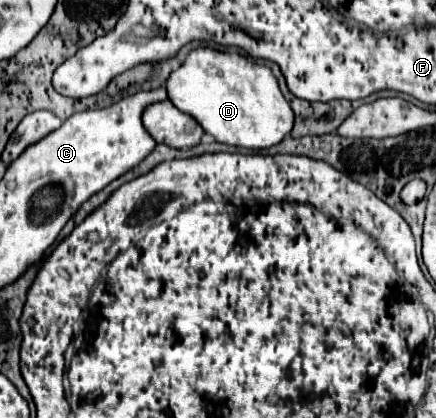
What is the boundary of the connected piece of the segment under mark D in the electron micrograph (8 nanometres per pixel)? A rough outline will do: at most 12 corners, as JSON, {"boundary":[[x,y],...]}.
{"boundary":[[192,49],[164,87],[218,143],[266,149],[294,123],[272,69]]}

